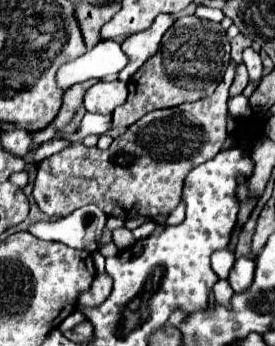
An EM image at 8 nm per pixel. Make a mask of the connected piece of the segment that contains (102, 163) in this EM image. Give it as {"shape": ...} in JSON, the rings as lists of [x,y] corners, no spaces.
{"shape":[[[231,65],[221,85],[207,99],[181,103],[177,107],[157,109],[147,113],[145,117],[129,125],[127,131],[121,137],[117,137],[107,151],[101,151],[99,147],[85,147],[83,143],[73,143],[73,147],[67,147],[51,155],[49,159],[45,159],[39,165],[39,173],[33,183],[33,199],[39,205],[39,209],[49,217],[65,217],[81,205],[95,203],[107,215],[121,217],[121,219],[167,217],[181,201],[181,187],[183,187],[185,175],[193,167],[213,159],[221,151],[227,139],[227,117],[229,117],[227,97],[229,97],[229,87],[233,83],[233,75],[235,75],[235,67]]]}

